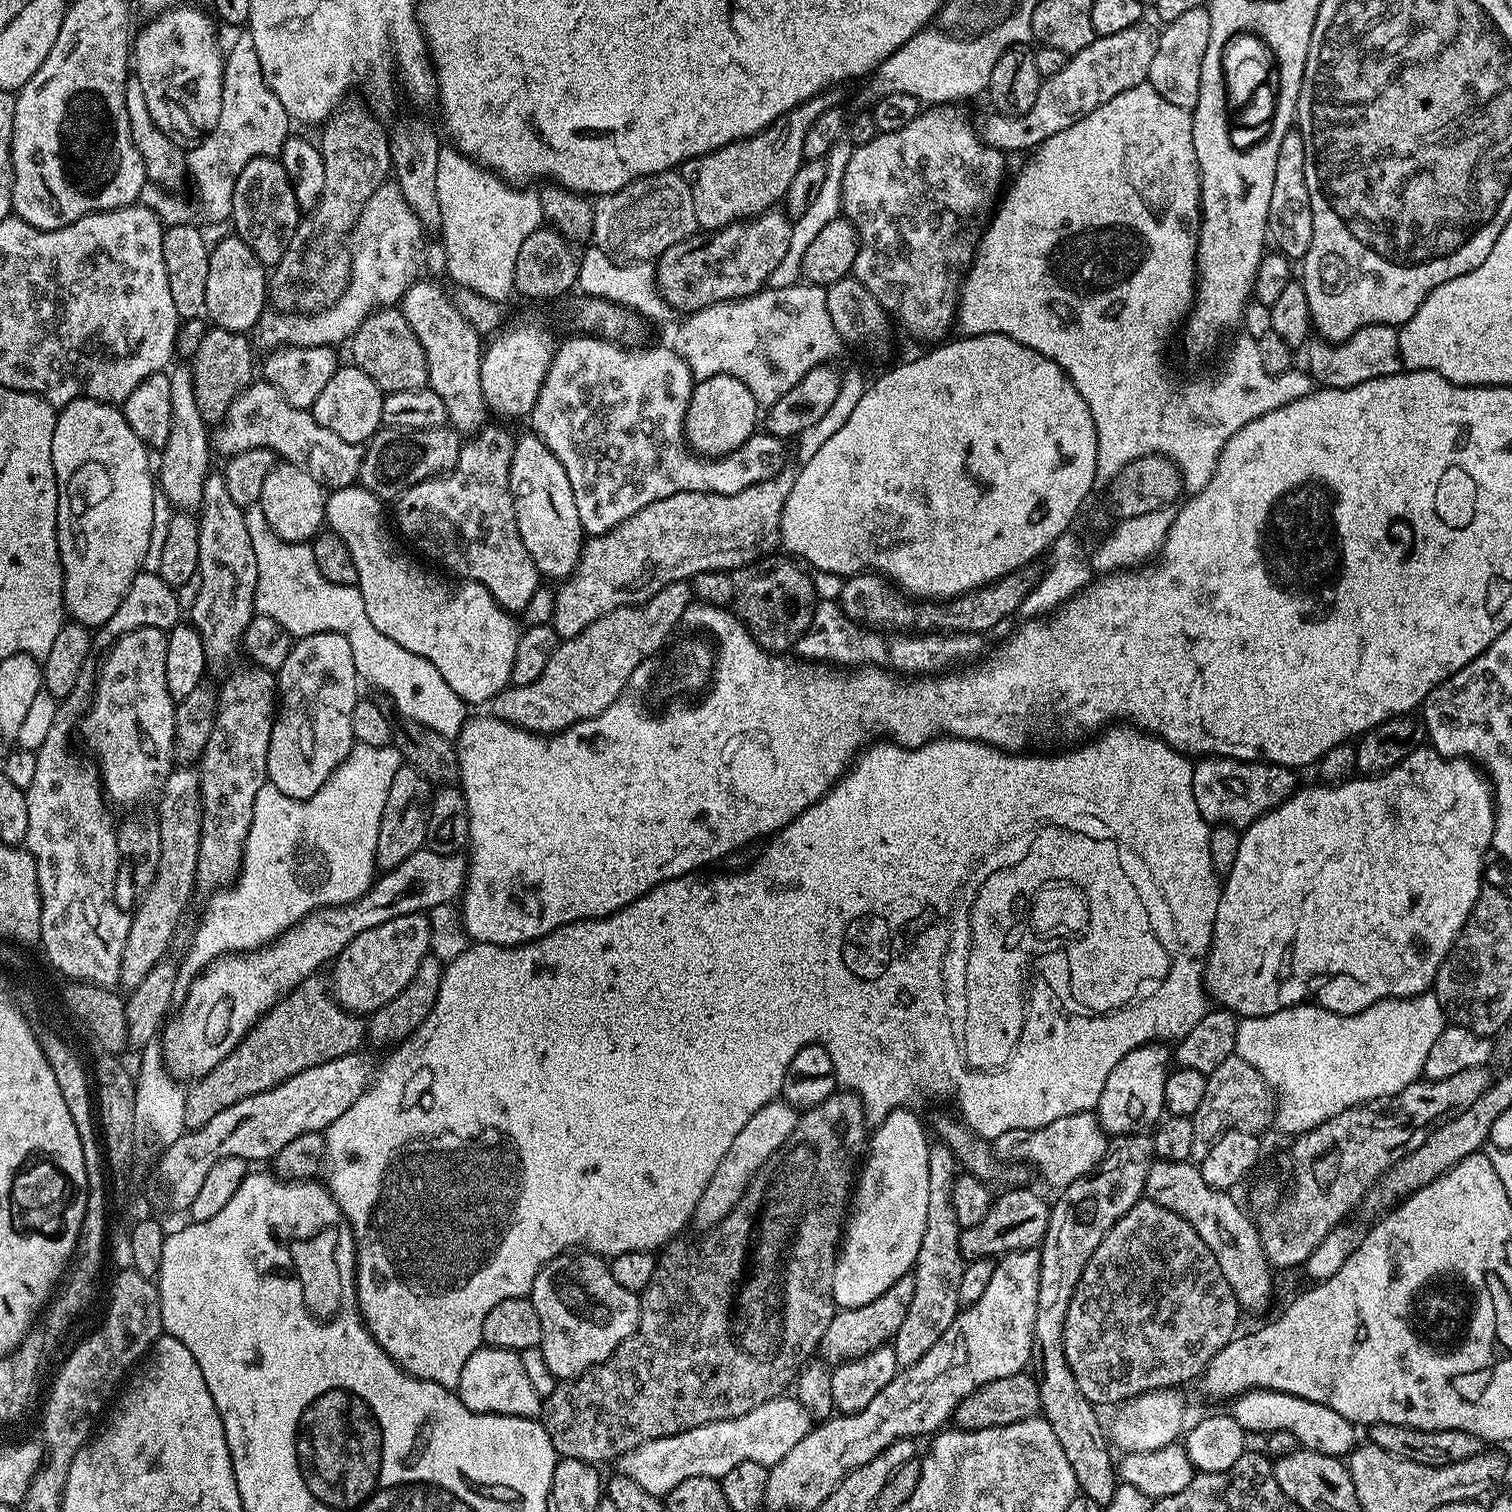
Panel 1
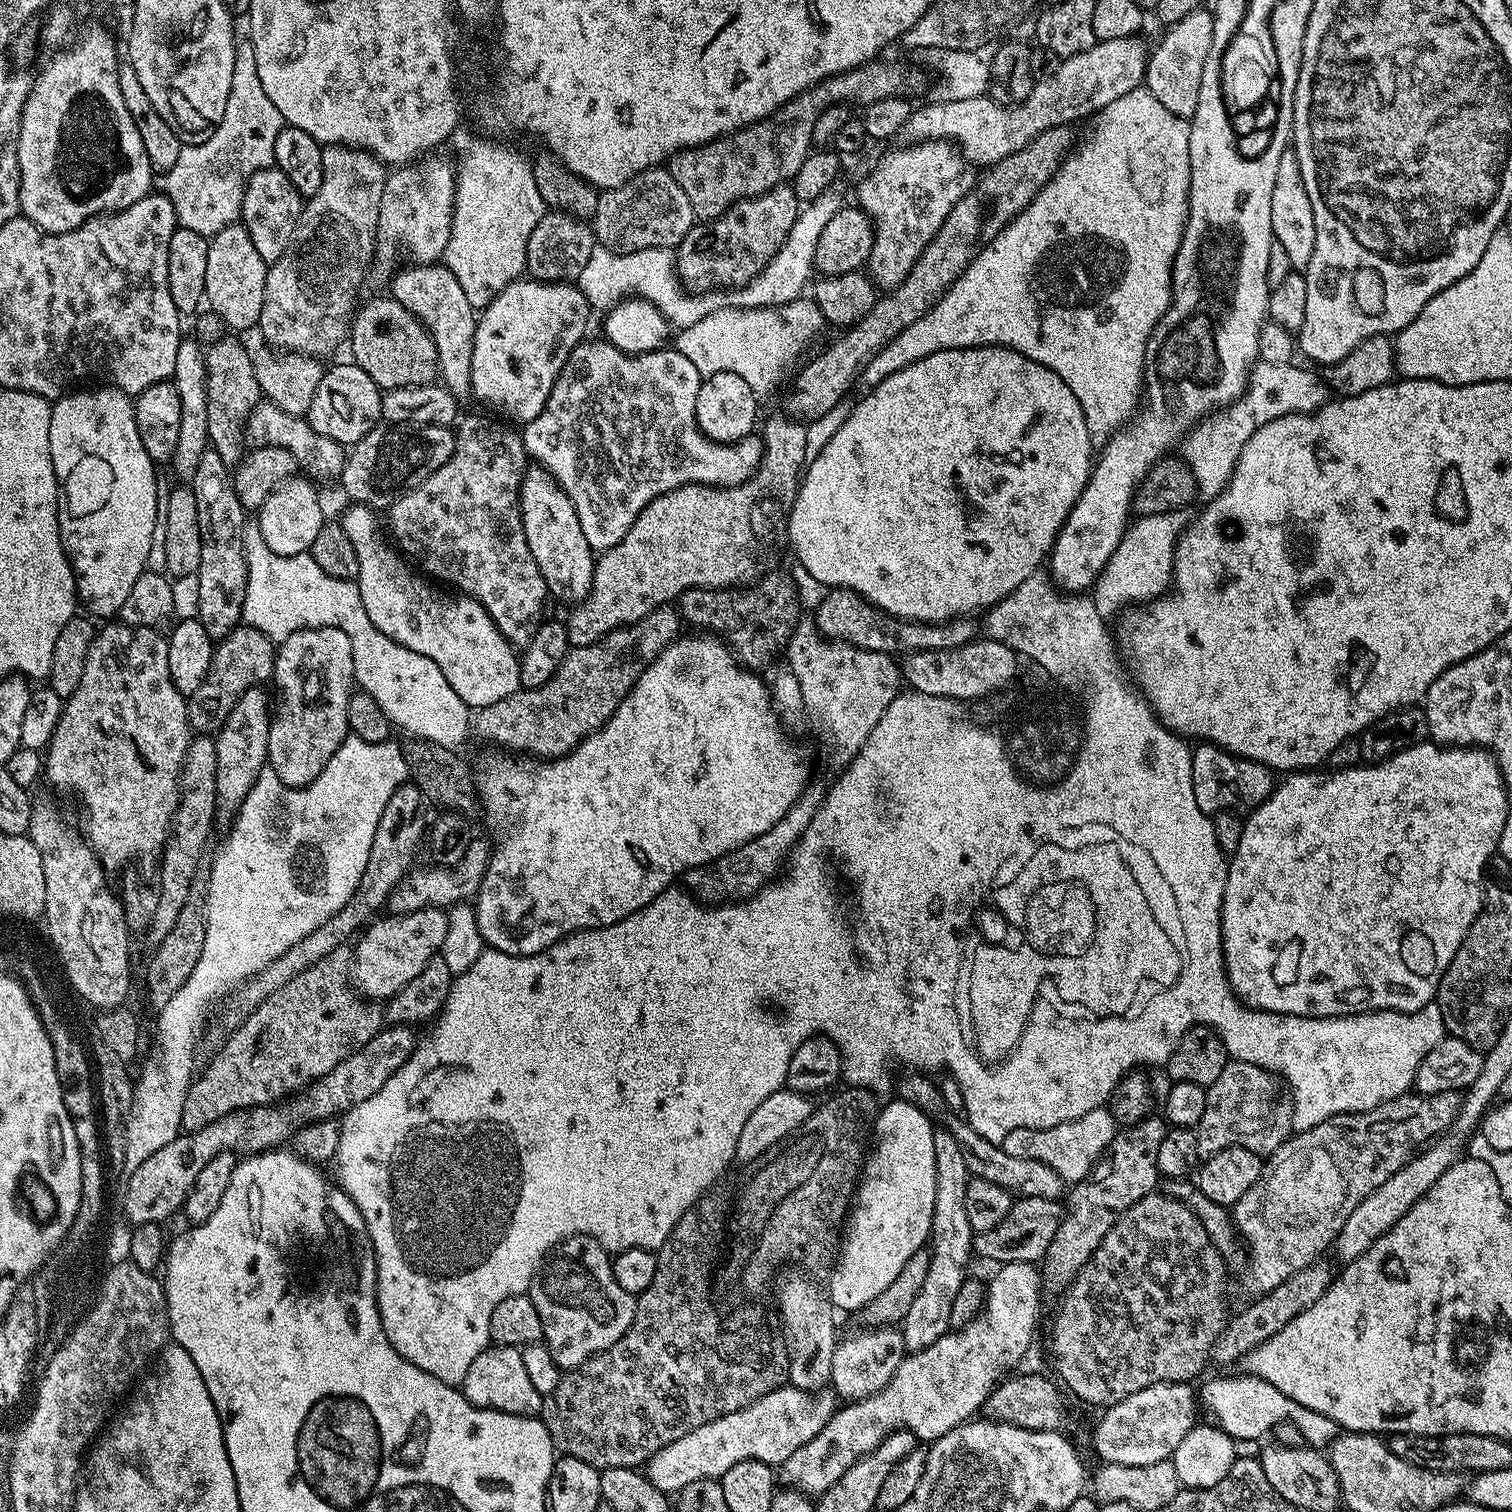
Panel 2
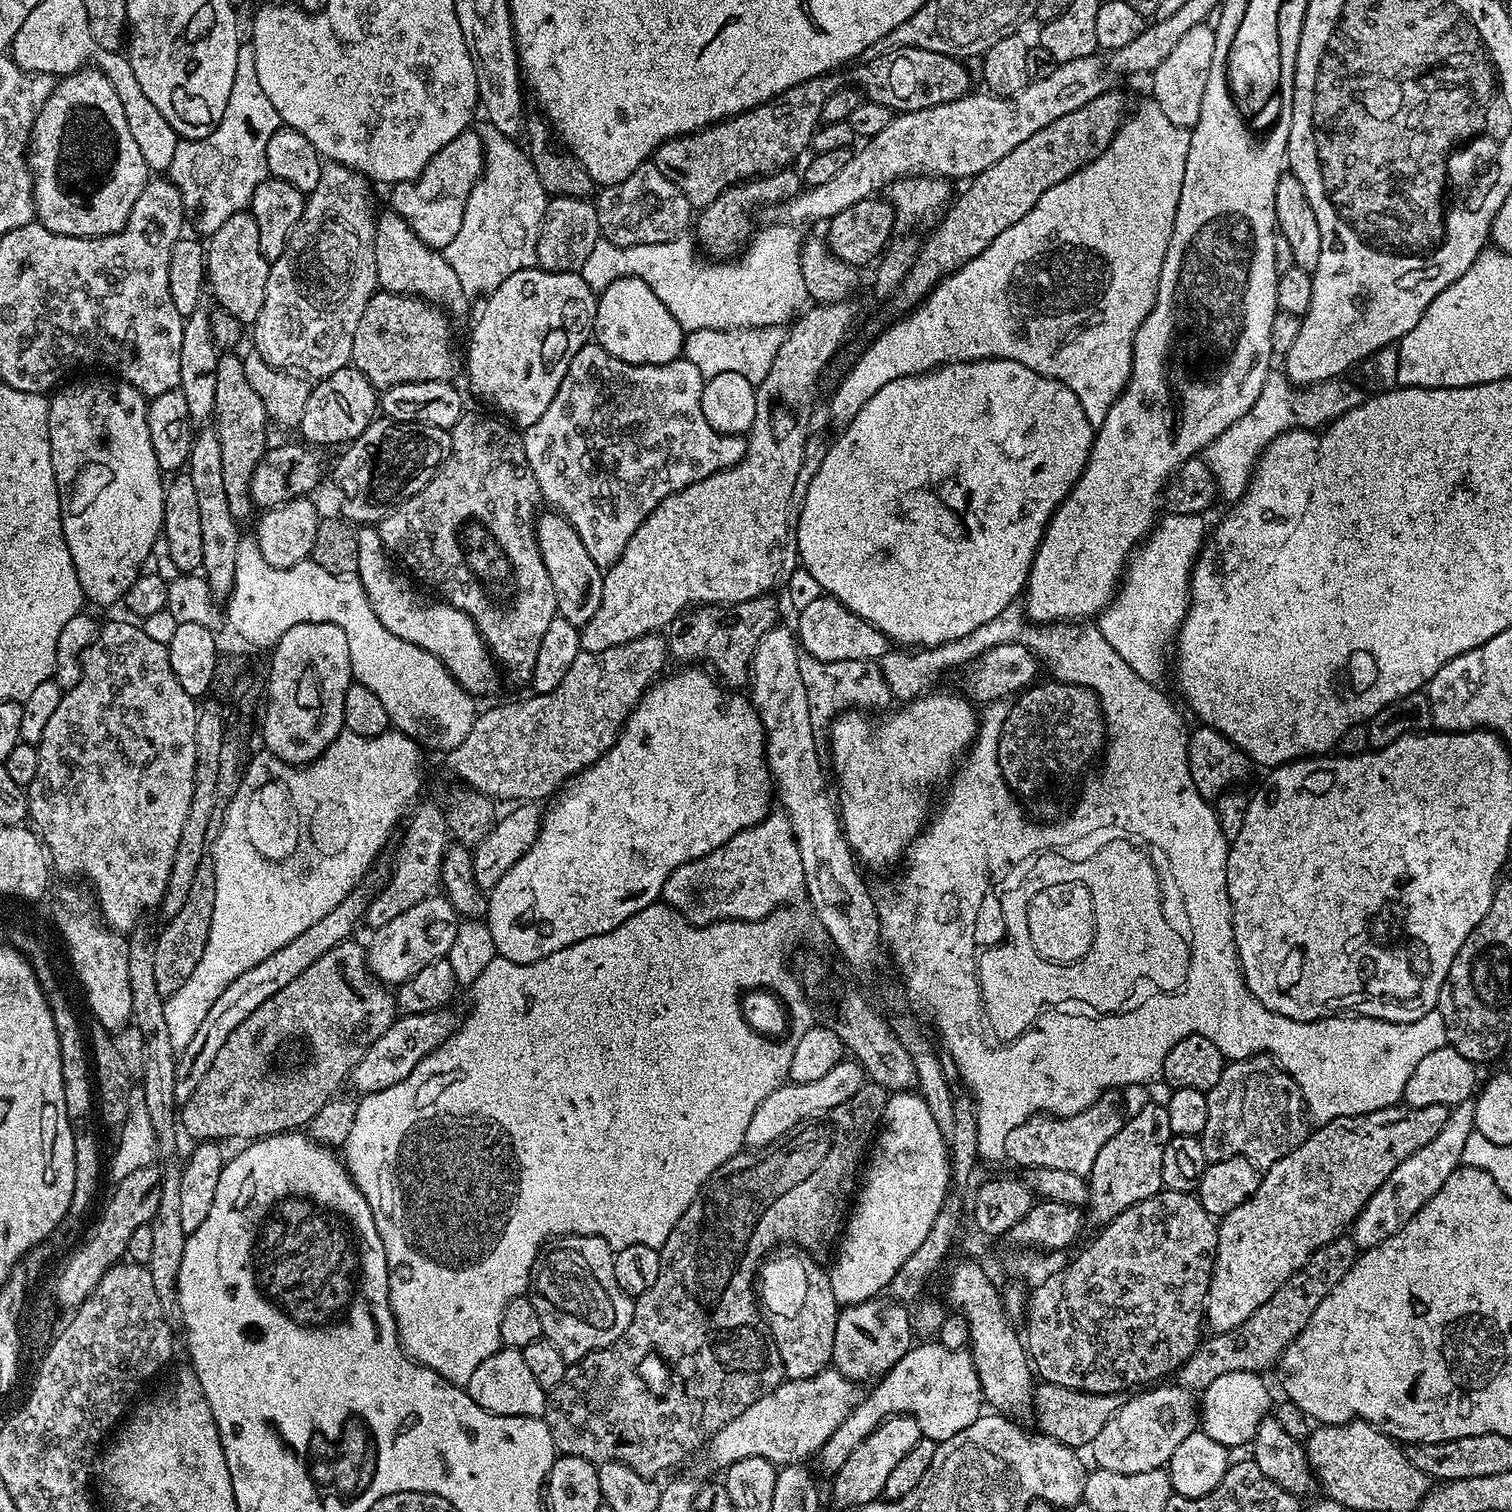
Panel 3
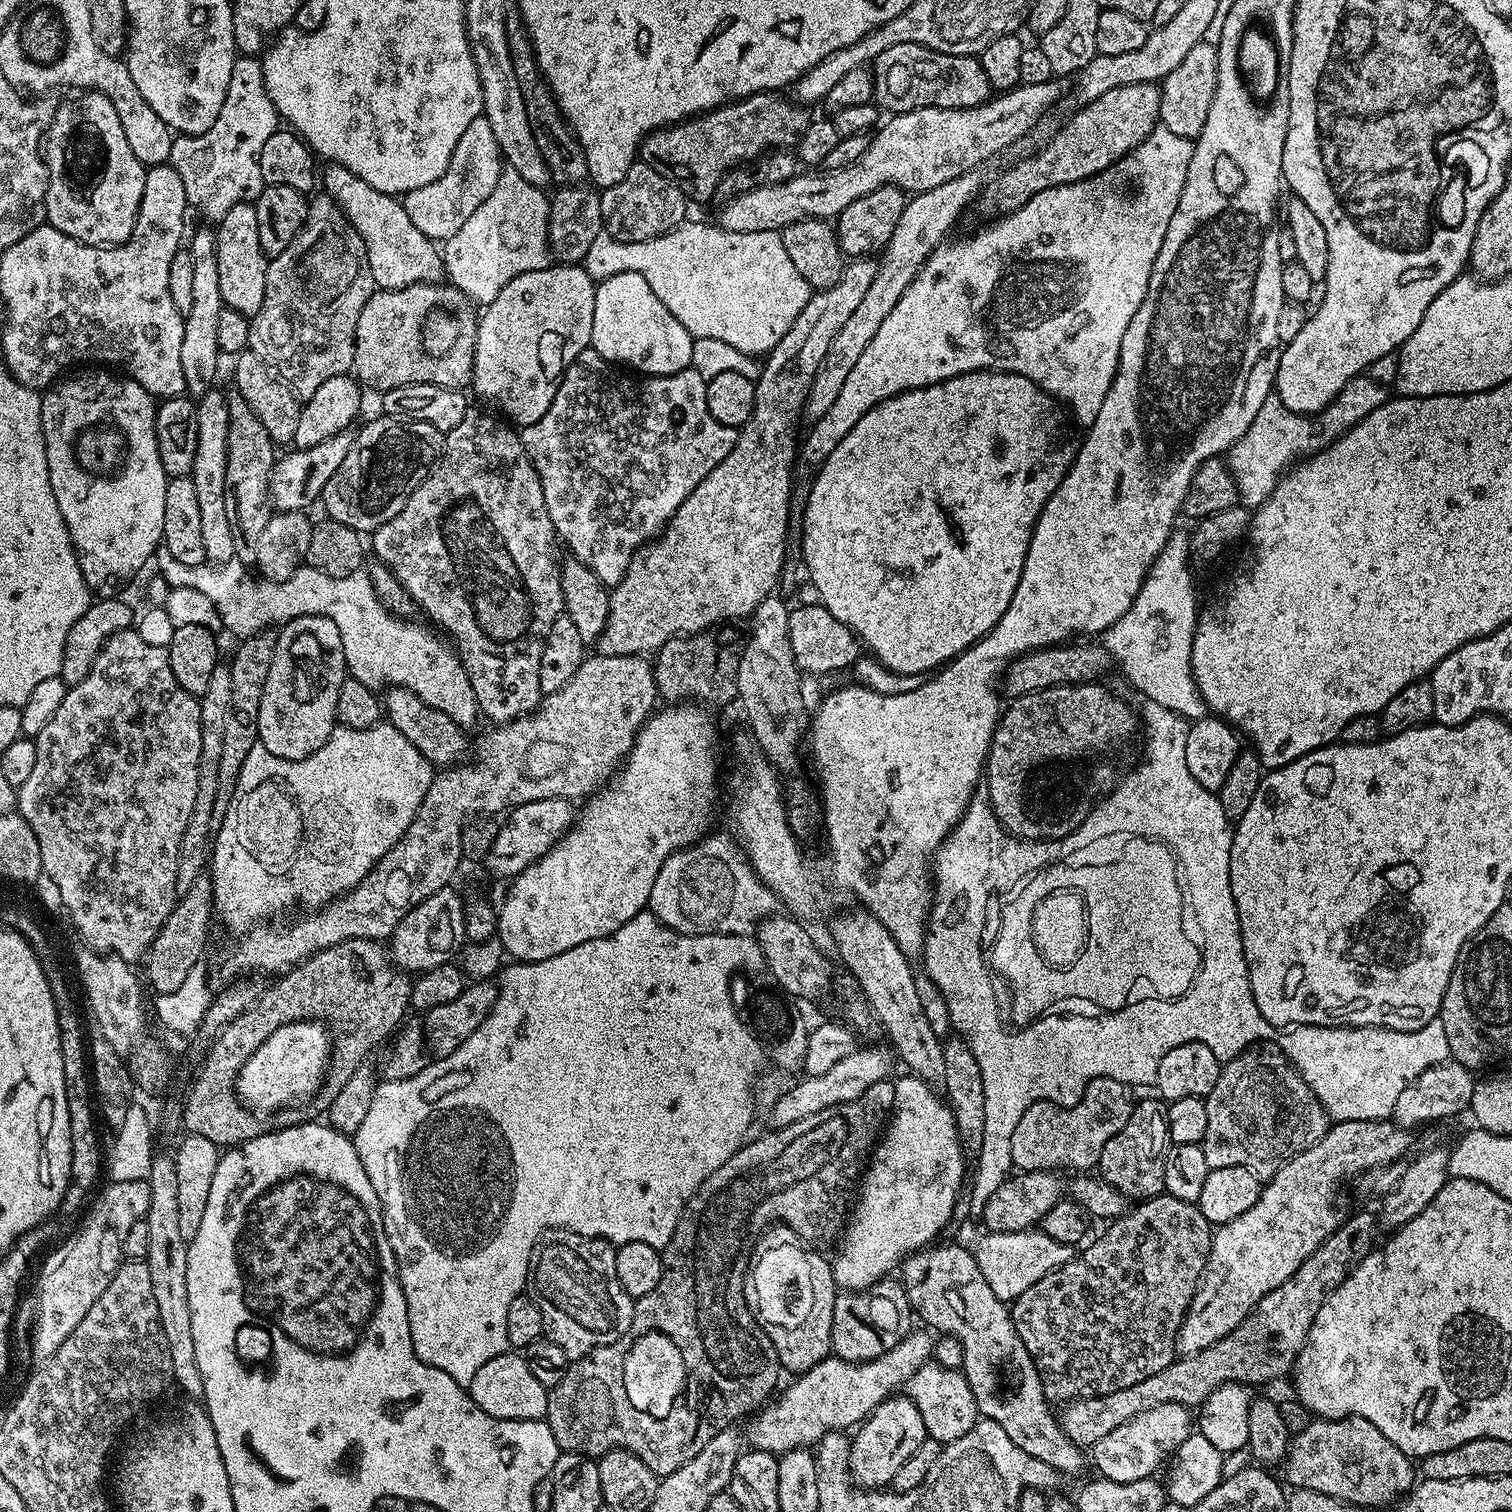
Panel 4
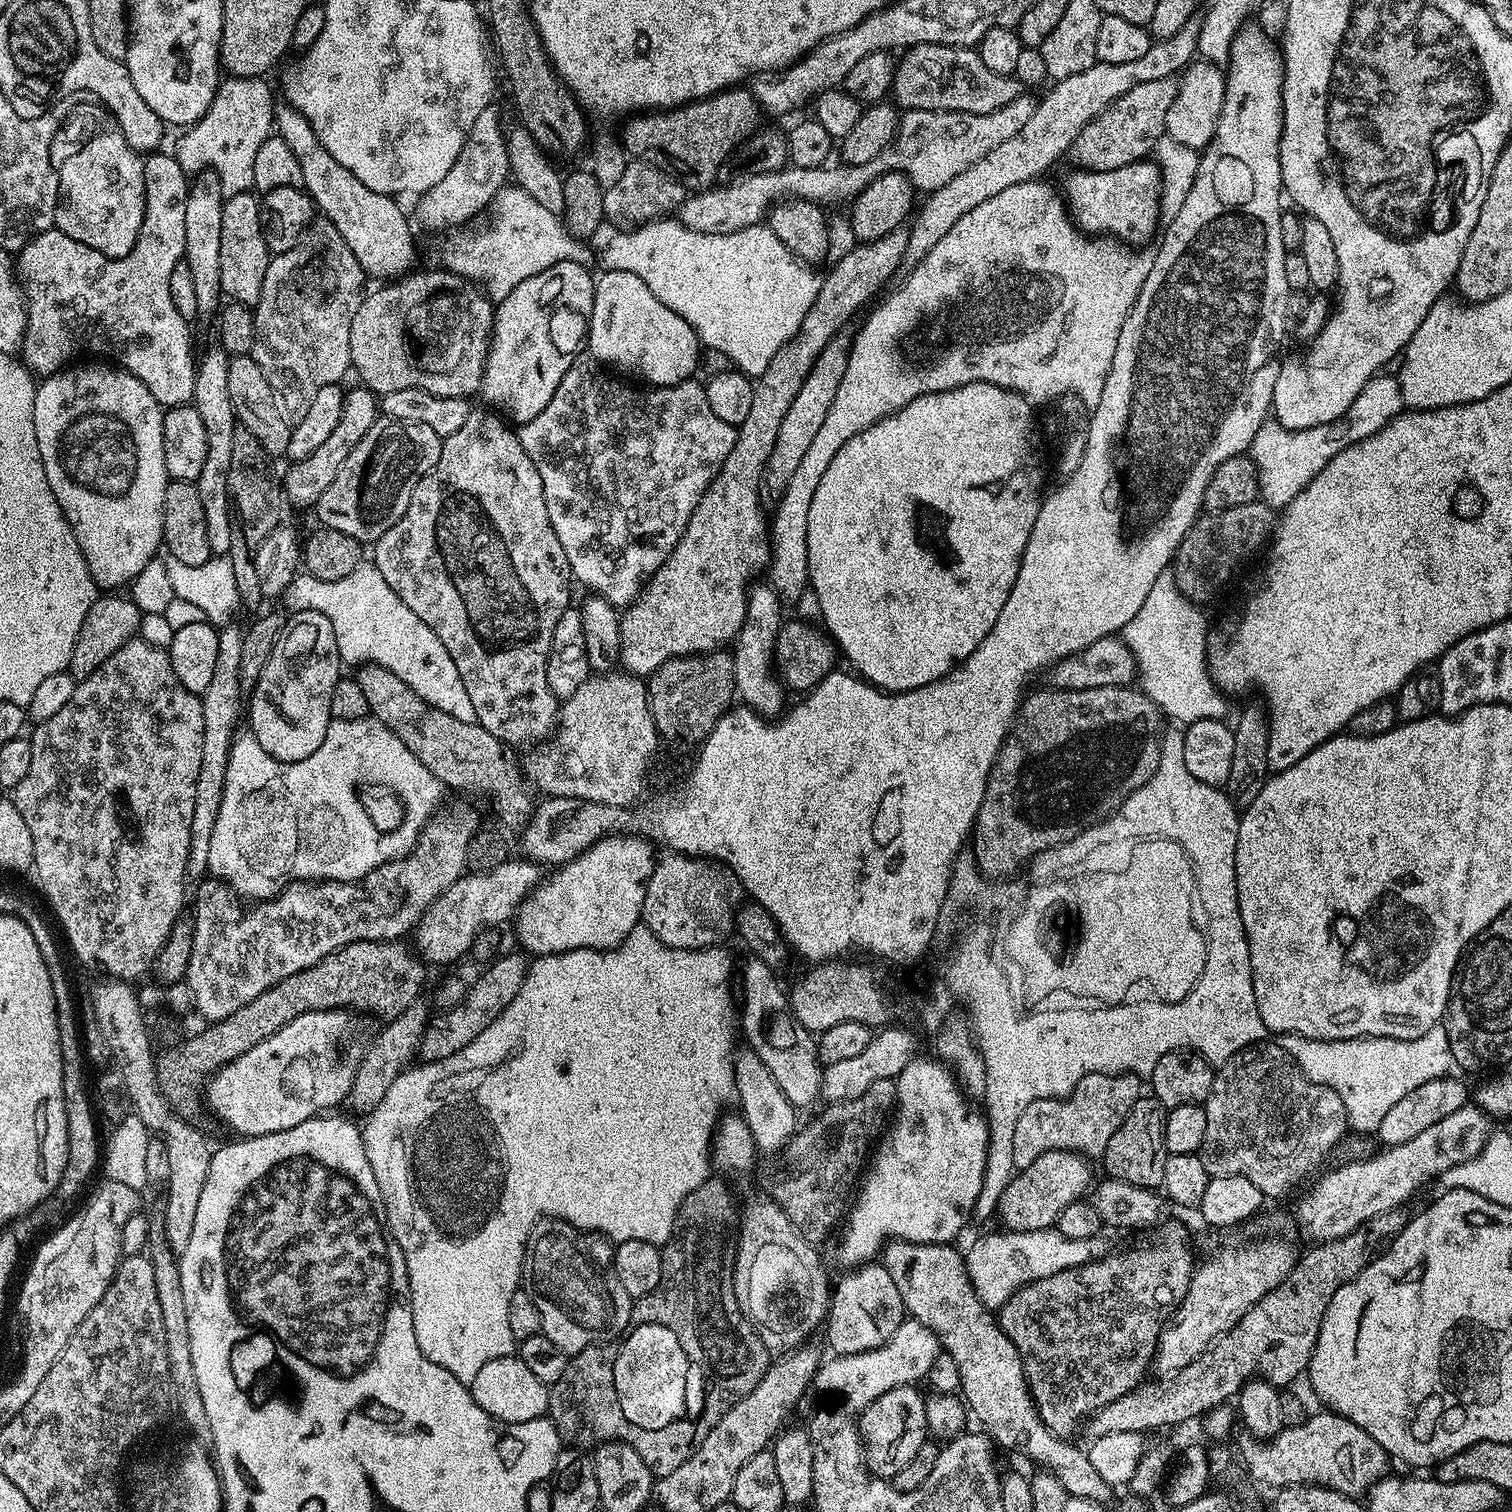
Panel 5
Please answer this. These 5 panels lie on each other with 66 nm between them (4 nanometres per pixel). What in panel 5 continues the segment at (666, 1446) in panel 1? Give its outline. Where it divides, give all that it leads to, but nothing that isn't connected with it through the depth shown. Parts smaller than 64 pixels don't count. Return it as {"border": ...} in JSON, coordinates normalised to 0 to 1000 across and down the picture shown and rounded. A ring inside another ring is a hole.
{"border":[[[599,872],[595,875],[594,880],[591,880],[591,882],[583,890],[570,896],[565,896],[564,897],[551,896],[550,899],[546,899],[540,907],[538,915],[539,917],[542,917],[545,921],[554,921],[554,923],[558,923],[559,927],[562,931],[566,931],[565,933],[571,933],[573,930],[575,930],[575,927],[578,927],[578,925],[586,922],[586,919],[603,917],[608,914],[606,913],[610,913],[613,911],[618,898],[622,893],[622,887],[619,886],[615,879],[611,878],[610,874]]]}

